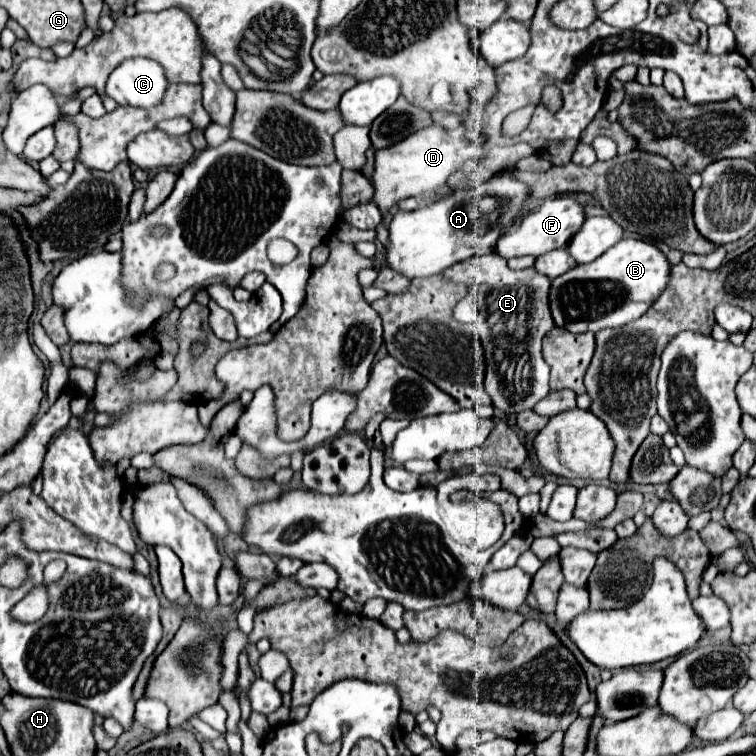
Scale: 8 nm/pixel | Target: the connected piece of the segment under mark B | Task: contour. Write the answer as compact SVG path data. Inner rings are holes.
M622 239L592 263L578 265L556 277L550 287L550 311L558 327L572 333L598 333L606 327L622 327L636 321L662 295L670 281L666 255L652 243L640 239Z

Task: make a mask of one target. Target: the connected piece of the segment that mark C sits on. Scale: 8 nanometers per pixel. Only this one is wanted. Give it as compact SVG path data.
M128 59L120 63L106 81L106 93L118 105L154 107L162 103L168 81L162 65L150 59Z

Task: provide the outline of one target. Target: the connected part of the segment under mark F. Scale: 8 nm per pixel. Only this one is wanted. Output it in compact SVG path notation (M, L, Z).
M572 197L546 199L536 211L522 217L518 223L512 225L510 231L506 231L498 239L496 253L500 253L506 259L518 257L518 255L534 255L534 257L544 255L552 249L566 247L570 243L570 237L574 237L574 233L578 233L582 223L584 223L584 209L576 199L572 199Z

